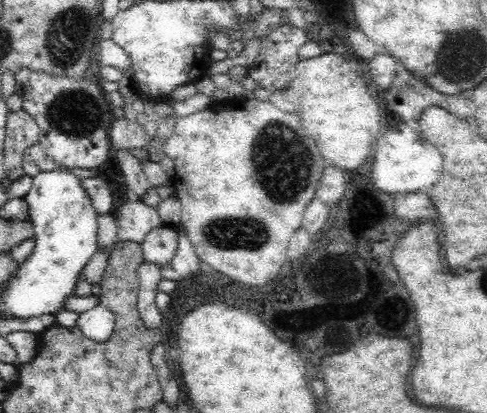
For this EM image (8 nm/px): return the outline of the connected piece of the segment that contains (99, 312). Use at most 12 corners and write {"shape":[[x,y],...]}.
{"shape":[[104,305],[82,312],[76,328],[95,342],[113,334],[115,315]]}

